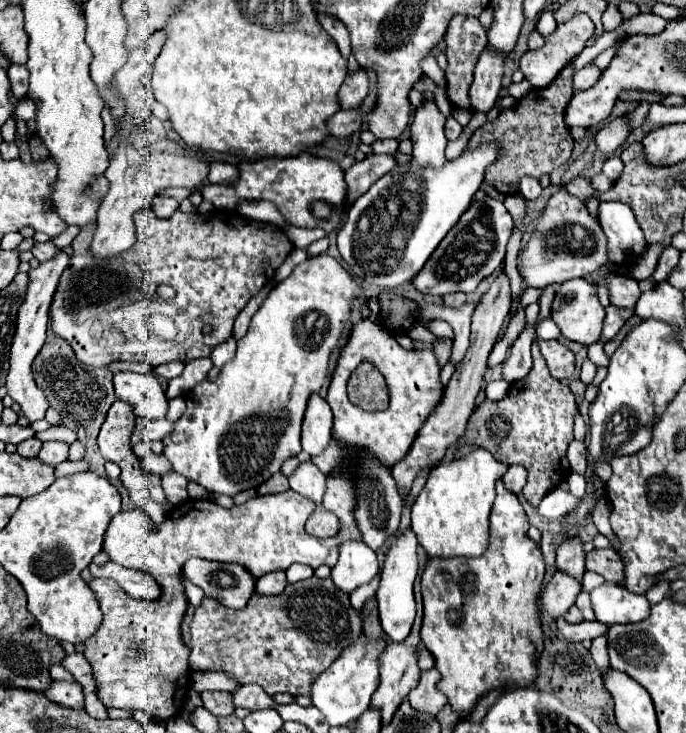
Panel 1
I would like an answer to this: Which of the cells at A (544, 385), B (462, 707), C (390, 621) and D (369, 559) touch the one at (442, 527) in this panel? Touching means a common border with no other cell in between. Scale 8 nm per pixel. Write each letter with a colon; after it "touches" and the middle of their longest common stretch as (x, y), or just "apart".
A: touches (492, 455)
B: touches (489, 532)
C: touches (414, 534)
D: apart

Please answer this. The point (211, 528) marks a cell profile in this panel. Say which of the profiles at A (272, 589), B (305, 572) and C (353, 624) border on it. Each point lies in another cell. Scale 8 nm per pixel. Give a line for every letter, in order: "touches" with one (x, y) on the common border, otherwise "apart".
A: touches (270, 572)
B: touches (302, 564)
C: touches (188, 659)

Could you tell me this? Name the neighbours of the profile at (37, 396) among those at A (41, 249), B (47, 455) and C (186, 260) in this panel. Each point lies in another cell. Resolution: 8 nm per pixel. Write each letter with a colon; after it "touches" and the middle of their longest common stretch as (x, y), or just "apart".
A: touches (49, 259)
B: apart
C: touches (55, 292)

